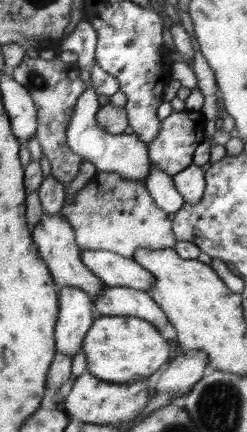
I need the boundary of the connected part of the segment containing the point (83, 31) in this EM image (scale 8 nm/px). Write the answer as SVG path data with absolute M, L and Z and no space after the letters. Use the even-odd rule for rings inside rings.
M87 18L81 19L73 32L62 40L61 50L75 51L78 54L78 65L82 70L93 70L95 51L97 49L97 32Z

